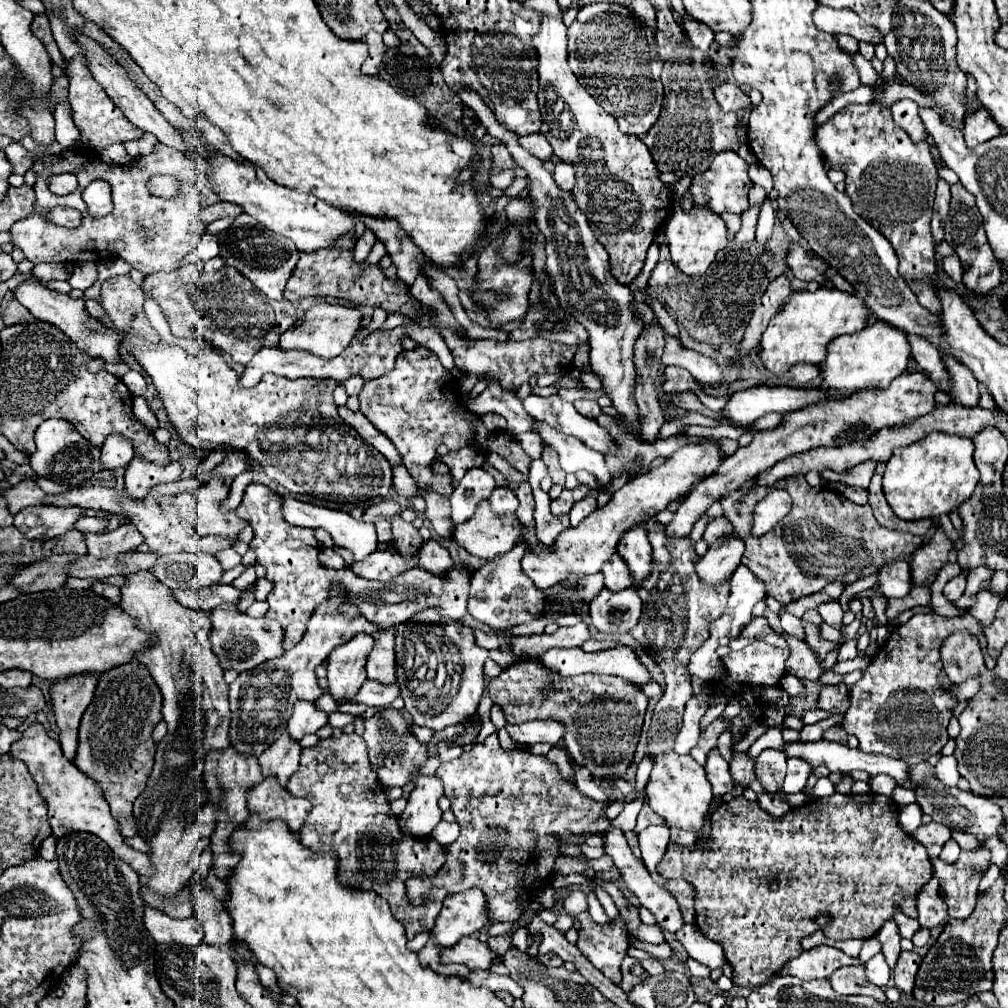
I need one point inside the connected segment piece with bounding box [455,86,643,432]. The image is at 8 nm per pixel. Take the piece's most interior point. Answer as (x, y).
(578, 266)

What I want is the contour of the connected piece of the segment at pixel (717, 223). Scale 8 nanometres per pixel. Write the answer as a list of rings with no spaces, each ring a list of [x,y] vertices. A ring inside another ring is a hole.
[[[679,202],[673,204],[671,216],[667,218],[663,232],[667,234],[667,244],[669,244],[675,266],[683,274],[693,278],[699,278],[711,266],[715,254],[727,244],[727,228],[719,214],[715,214],[709,208],[697,208],[697,206],[693,206],[689,212],[683,212]]]

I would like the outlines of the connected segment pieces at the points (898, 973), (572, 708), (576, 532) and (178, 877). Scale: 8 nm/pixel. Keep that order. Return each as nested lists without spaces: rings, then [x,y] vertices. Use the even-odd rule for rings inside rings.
[[[901,952],[897,966],[893,970],[895,988],[899,988],[905,994],[911,994],[915,986],[915,974],[917,974],[919,964],[921,964],[921,956],[917,952]]]
[[[521,656],[497,678],[489,680],[487,692],[493,704],[503,710],[507,724],[553,718],[571,728],[563,742],[569,748],[573,760],[585,764],[593,776],[625,774],[639,742],[649,700],[637,686],[631,686],[623,678],[591,674],[565,678],[543,666],[539,660],[531,660],[527,656]],[[545,686],[551,686],[553,692],[543,692]]]
[[[707,438],[703,446],[699,444],[683,446],[661,468],[649,470],[629,480],[621,490],[613,494],[613,498],[605,506],[597,508],[579,526],[575,528],[569,526],[567,530],[563,530],[553,542],[553,546],[543,550],[529,550],[522,558],[523,572],[535,582],[535,588],[541,592],[547,592],[555,584],[567,580],[571,574],[577,574],[581,578],[599,572],[603,562],[607,562],[607,558],[611,558],[611,554],[615,552],[619,534],[623,534],[623,530],[645,522],[647,514],[657,514],[665,510],[669,502],[677,500],[681,494],[691,492],[691,488],[697,482],[701,482],[703,478],[707,478],[707,474],[713,474],[717,470],[719,462],[721,454],[717,450],[715,440],[711,438]]]
[[[153,572],[129,576],[129,582],[121,588],[121,606],[137,618],[143,630],[157,634],[153,646],[139,654],[139,662],[149,668],[153,680],[161,688],[163,720],[167,722],[169,732],[157,744],[153,772],[147,788],[135,800],[133,812],[137,834],[151,846],[149,858],[153,876],[145,880],[145,886],[153,894],[173,900],[175,894],[189,884],[217,824],[217,804],[203,804],[195,822],[187,824],[181,814],[181,802],[191,784],[201,782],[205,754],[229,744],[229,686],[223,680],[223,670],[207,642],[207,634],[211,632],[209,614],[175,602],[169,588],[157,582]]]

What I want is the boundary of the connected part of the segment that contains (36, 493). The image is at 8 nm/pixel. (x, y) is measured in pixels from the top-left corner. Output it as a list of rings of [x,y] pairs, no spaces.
[[[25,480],[13,486],[11,490],[7,490],[5,498],[9,502],[11,514],[17,514],[21,508],[27,508],[27,506],[45,506],[47,504],[45,500],[49,498],[49,494],[45,494],[33,480]]]

